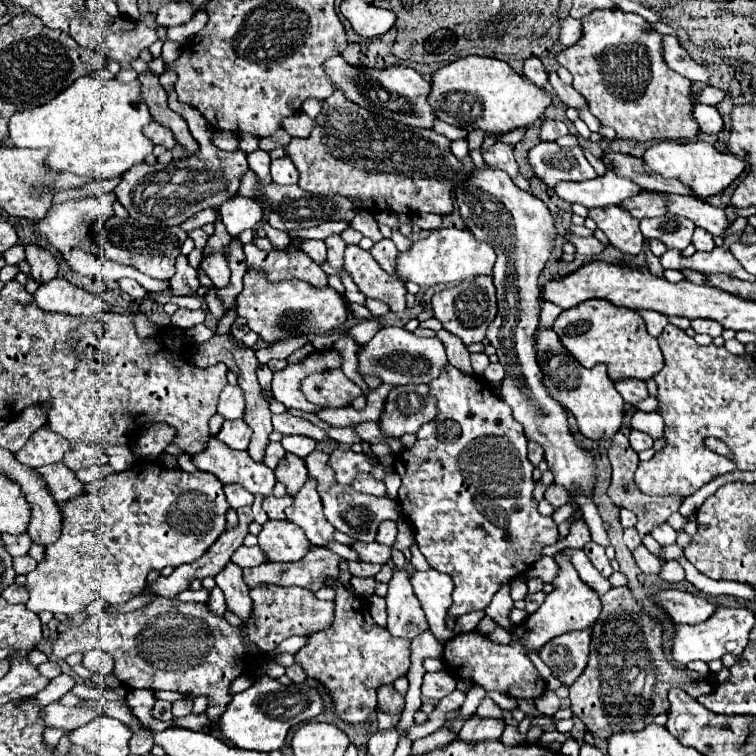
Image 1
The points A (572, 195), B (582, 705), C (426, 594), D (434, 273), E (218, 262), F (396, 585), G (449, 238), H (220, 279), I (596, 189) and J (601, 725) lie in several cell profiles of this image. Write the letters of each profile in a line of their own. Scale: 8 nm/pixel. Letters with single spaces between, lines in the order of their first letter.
A I
B J
C
D G
E H
F

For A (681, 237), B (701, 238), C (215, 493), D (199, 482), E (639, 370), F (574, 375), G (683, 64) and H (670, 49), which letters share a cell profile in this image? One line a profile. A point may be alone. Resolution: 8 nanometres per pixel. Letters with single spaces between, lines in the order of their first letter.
A
B
C D
E
F
G H

